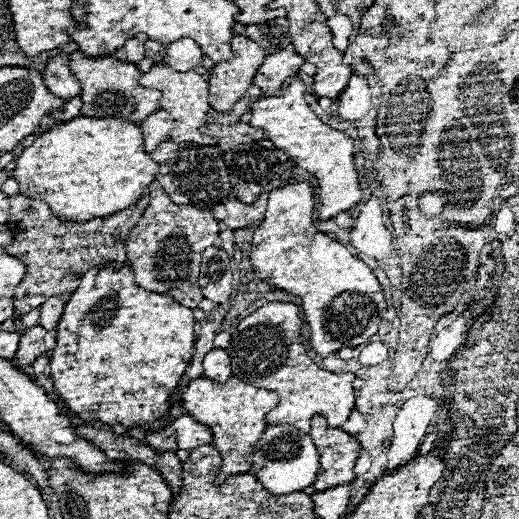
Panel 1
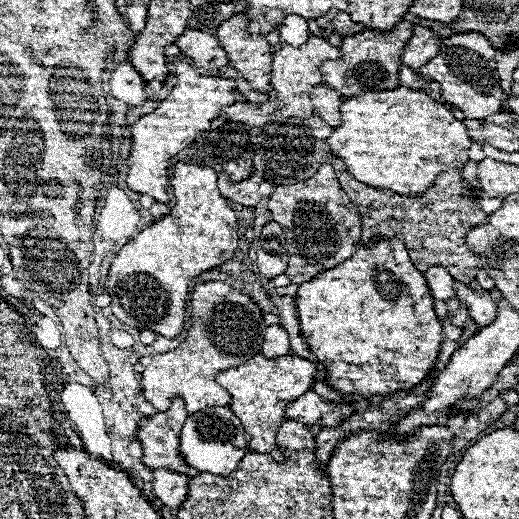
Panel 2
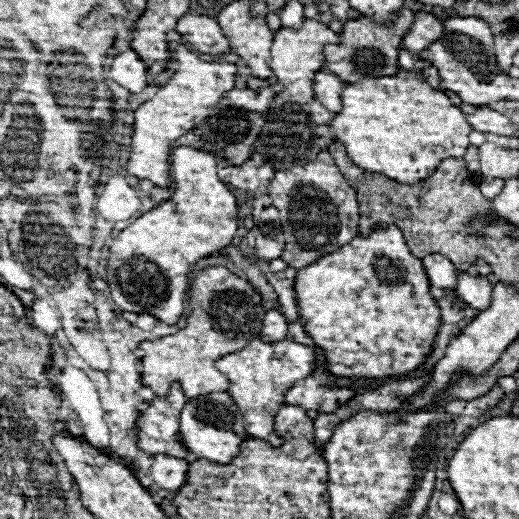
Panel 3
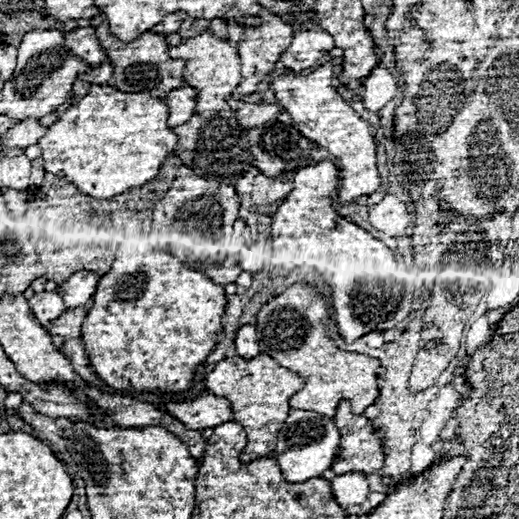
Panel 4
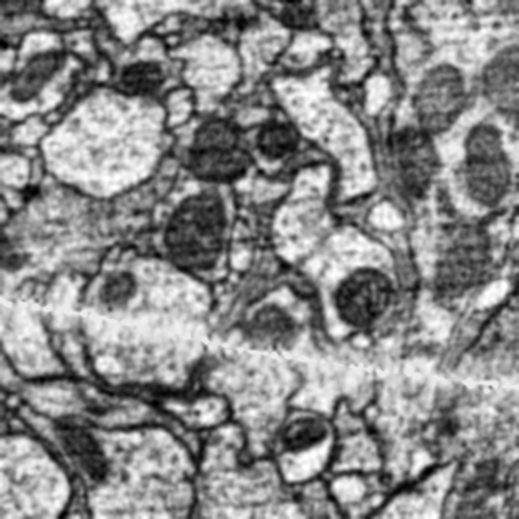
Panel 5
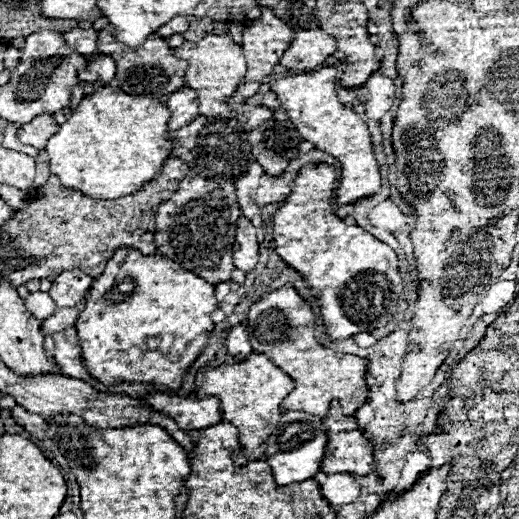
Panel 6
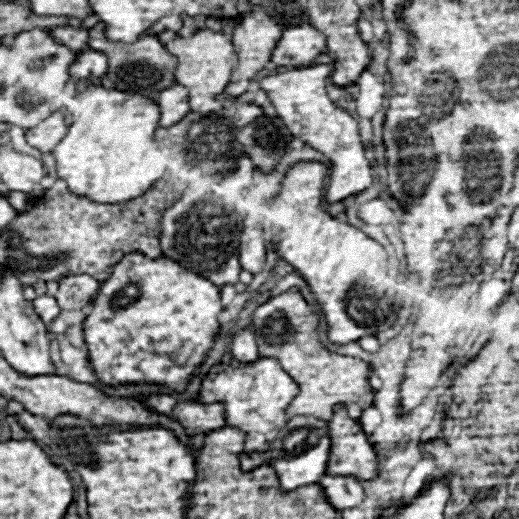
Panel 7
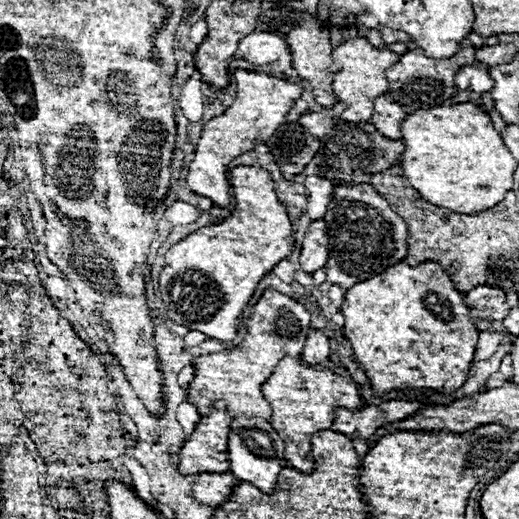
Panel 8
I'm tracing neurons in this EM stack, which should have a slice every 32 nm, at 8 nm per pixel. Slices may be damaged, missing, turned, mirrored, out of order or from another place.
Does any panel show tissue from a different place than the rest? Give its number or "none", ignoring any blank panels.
none

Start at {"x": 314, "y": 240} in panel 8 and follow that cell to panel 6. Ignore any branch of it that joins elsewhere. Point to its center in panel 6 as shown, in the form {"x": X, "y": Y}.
{"x": 246, "y": 249}

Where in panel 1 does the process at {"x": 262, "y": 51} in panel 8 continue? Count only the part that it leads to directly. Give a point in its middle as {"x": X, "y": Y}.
{"x": 279, "y": 66}

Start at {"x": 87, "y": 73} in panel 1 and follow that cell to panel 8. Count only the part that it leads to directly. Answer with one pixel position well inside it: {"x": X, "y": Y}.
{"x": 419, "y": 83}

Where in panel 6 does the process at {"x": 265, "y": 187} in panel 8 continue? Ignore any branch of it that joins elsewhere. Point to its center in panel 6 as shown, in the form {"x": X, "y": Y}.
{"x": 357, "y": 280}

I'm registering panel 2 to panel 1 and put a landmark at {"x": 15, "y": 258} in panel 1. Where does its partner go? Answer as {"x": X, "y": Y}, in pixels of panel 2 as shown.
{"x": 471, "y": 225}

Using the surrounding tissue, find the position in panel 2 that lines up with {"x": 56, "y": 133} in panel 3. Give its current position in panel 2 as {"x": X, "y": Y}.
{"x": 58, "y": 149}

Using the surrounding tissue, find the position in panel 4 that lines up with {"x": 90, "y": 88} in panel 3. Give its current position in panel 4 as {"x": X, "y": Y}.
{"x": 420, "y": 103}

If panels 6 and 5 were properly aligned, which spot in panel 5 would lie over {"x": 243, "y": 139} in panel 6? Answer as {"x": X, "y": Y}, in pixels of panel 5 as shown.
{"x": 238, "y": 139}

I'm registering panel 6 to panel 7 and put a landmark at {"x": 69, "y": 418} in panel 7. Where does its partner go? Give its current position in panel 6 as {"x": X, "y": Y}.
{"x": 62, "y": 415}

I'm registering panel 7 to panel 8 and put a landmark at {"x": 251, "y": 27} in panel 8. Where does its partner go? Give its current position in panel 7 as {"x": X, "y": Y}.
{"x": 312, "y": 23}

